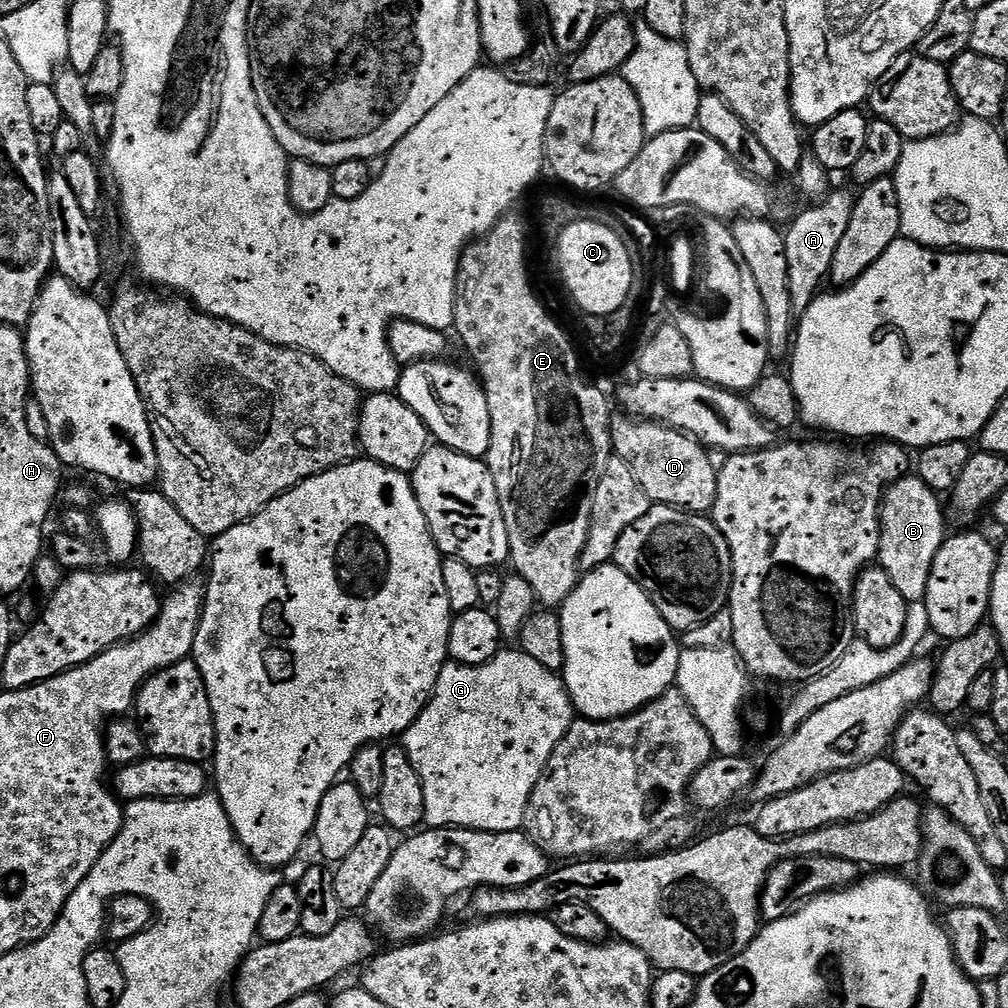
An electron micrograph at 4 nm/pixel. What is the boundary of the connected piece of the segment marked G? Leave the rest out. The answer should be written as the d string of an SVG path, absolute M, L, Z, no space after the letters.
M501 650L490 662L479 664L476 668L469 664L445 662L438 674L438 682L434 686L428 704L418 714L418 718L402 733L402 746L414 762L414 770L418 770L418 778L422 778L422 790L426 794L426 814L424 824L428 828L469 828L479 832L519 832L524 827L526 806L530 802L530 794L534 794L534 786L538 786L538 778L542 778L542 770L546 770L546 762L550 762L550 754L554 754L554 746L562 742L566 730L570 730L574 719L572 699L568 688L564 685L563 675L546 670L530 654L519 650L507 652Z

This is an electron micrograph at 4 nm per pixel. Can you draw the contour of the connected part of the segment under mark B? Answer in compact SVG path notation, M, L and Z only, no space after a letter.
M909 474L901 476L900 479L887 485L882 496L880 506L880 555L878 557L879 567L894 582L898 594L907 600L909 604L923 600L926 594L926 582L930 582L930 566L934 566L934 557L946 538L944 532L944 508L940 505L941 497L926 482L922 482L919 476Z

